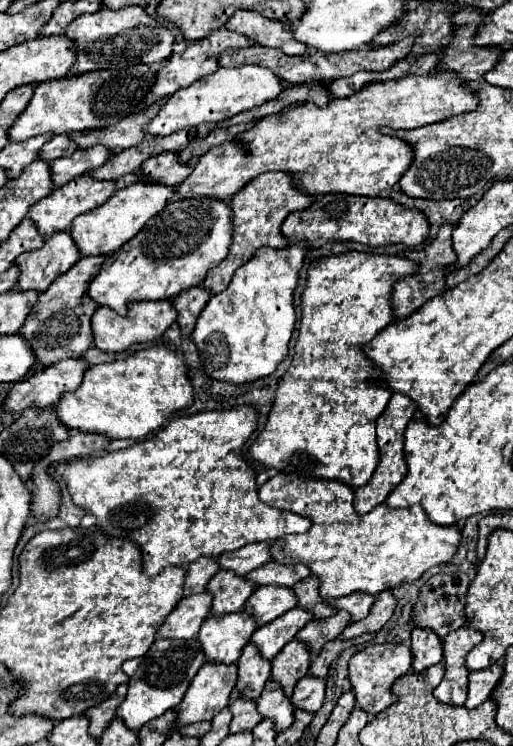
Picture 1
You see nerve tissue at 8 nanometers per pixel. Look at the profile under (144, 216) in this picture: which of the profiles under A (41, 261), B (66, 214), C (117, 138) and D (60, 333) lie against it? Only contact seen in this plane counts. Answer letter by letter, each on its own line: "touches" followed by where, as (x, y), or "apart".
A: touches (75, 242)
B: touches (91, 210)
C: apart
D: touches (97, 254)

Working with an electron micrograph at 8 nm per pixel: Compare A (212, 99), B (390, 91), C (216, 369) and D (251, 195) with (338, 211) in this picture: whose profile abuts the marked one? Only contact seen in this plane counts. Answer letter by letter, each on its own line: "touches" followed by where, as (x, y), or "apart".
A: apart
B: touches (348, 194)
C: touches (302, 240)
D: touches (290, 214)

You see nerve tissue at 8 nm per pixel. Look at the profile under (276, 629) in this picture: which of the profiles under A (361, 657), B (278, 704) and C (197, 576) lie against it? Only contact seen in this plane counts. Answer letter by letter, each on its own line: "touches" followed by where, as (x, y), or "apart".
A: apart
B: apart
C: apart

